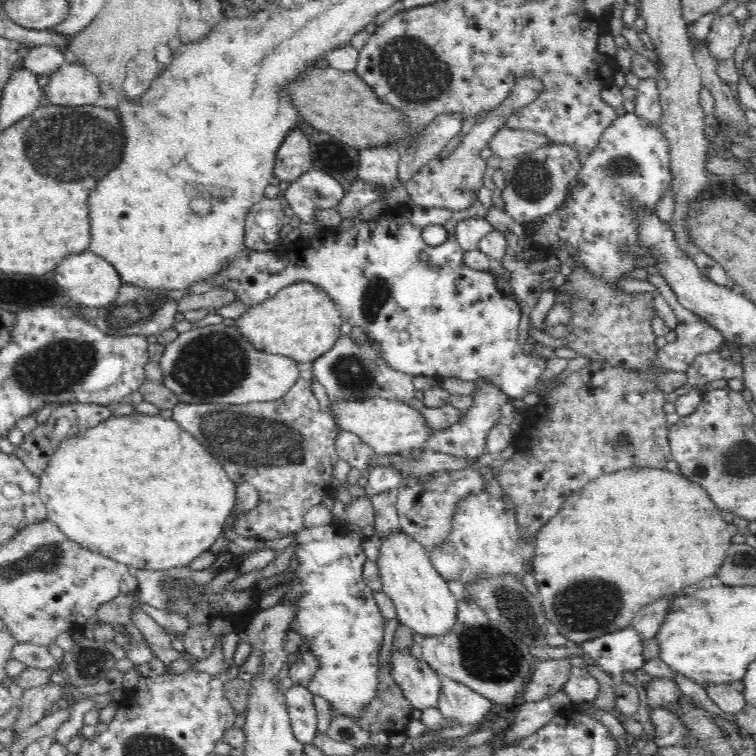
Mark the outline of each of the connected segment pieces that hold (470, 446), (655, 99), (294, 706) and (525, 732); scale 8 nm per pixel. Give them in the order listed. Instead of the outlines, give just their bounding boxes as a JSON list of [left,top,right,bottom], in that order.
[[424,378,511,457],[634,78,662,123],[284,683,318,744],[504,691,571,748]]

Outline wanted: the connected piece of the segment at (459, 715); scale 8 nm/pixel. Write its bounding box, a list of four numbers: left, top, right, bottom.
[437,678,495,726]

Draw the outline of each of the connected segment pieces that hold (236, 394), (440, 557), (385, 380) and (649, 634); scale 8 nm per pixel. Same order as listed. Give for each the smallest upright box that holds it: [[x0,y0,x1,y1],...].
[[160,323,300,405],[429,465,536,586],[313,335,416,403],[630,588,692,642]]

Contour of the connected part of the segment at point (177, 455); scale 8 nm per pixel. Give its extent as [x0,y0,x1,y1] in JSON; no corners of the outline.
[39,412,237,570]

